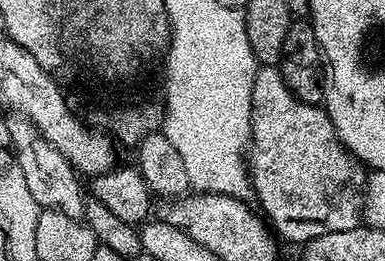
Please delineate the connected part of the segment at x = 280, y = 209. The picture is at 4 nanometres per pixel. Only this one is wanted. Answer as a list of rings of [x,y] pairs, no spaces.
[[[261,65],[254,76],[252,141],[246,165],[252,179],[251,193],[254,198],[256,194],[263,217],[283,241],[285,238],[288,242],[303,244],[318,236],[326,236],[326,232],[346,232],[361,225],[365,167],[341,144],[330,116],[322,113],[320,106],[311,106],[295,98],[279,69],[274,66]]]

